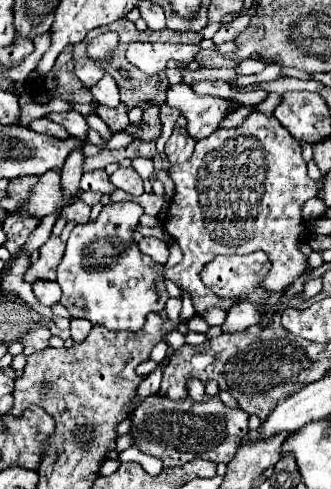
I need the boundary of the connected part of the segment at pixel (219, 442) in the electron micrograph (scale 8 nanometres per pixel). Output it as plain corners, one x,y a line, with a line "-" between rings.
164,396
146,398
132,414
134,444
164,462
166,468
182,466
194,458
204,458
212,462
228,464
238,450
242,434
248,430
248,414
240,408
228,408
218,396
206,396
202,402
192,402
188,398
170,400

